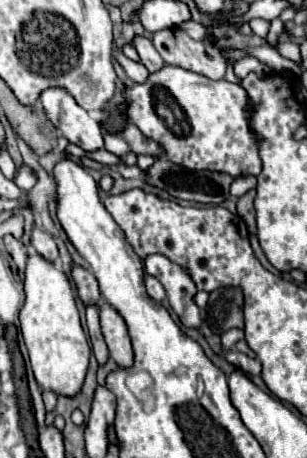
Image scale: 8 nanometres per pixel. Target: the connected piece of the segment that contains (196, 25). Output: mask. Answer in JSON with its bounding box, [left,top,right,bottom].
[178,20,206,40]

